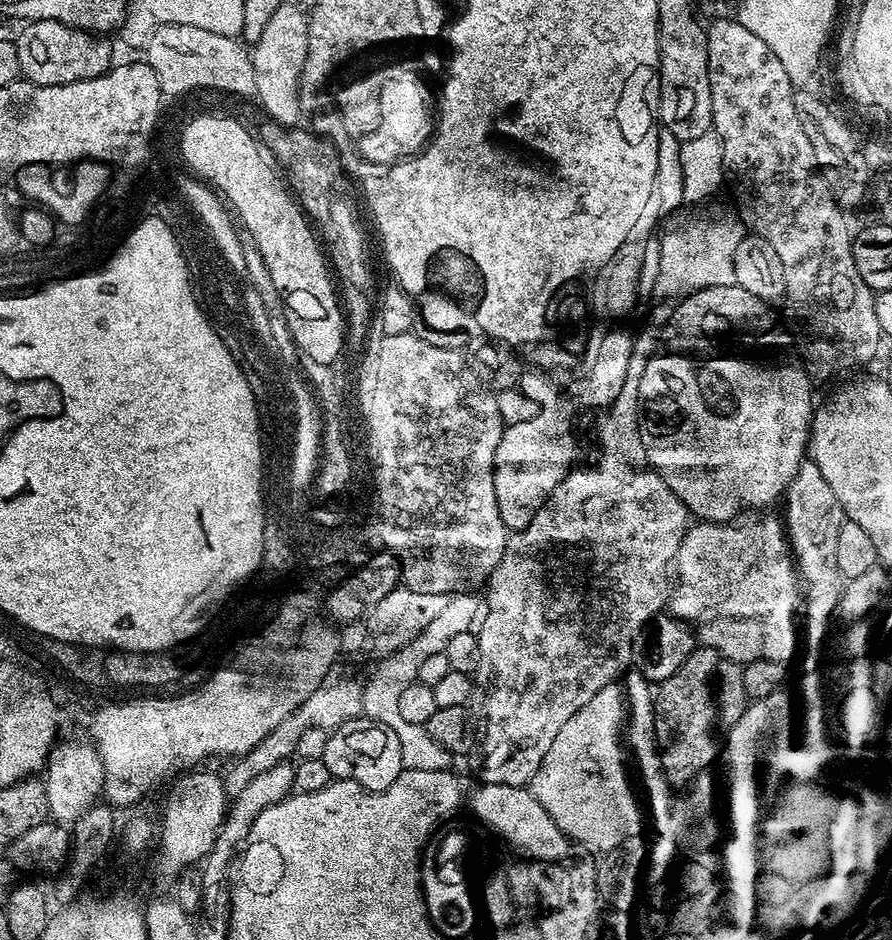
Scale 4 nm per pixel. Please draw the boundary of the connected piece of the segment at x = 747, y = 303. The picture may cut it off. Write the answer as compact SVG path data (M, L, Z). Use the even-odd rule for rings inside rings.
M731 282L726 284L715 284L714 286L706 286L694 290L694 294L686 294L686 298L682 298L682 302L678 302L678 306L674 306L674 310L670 310L670 314L662 322L660 333L656 339L656 345L652 348L650 358L644 367L644 373L640 376L640 380L636 383L636 421L634 422L634 446L638 446L638 454L640 455L639 463L648 467L657 484L684 510L687 518L692 522L699 522L705 526L718 526L728 524L737 520L738 516L748 516L751 512L760 512L764 508L769 508L777 503L777 500L785 493L786 487L792 477L796 475L801 464L805 461L806 453L809 451L812 442L812 413L814 411L814 392L812 396L812 388L808 385L808 376L810 370L804 365L802 354L798 350L798 346L794 342L794 338L790 338L790 334L786 330L786 326L782 326L782 318L779 311L769 301L758 298L755 294L750 294L750 290L746 290L742 286Z

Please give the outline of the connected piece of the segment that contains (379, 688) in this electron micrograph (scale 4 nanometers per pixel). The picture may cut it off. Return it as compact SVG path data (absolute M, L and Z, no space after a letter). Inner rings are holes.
M451 592L444 597L441 611L433 617L420 634L417 634L408 644L394 651L394 653L381 657L376 663L377 666L372 672L372 676L365 684L362 694L358 696L358 706L360 704L363 716L371 723L379 723L387 728L398 739L398 748L400 748L401 764L407 767L420 767L433 770L449 769L450 753L434 745L429 738L420 731L416 721L408 720L399 716L396 712L397 691L401 689L408 679L413 679L417 675L416 667L419 662L429 653L434 651L445 650L448 639L459 631L472 628L477 621L481 611L479 599L468 592Z

